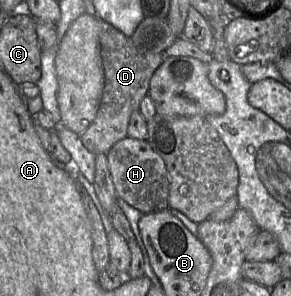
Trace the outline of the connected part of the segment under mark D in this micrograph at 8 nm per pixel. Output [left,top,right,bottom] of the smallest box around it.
[80,20,166,155]

